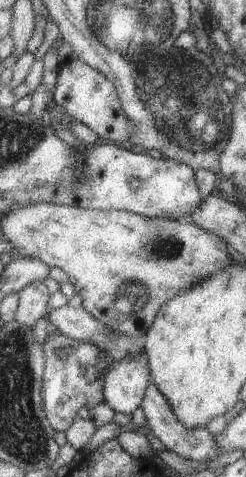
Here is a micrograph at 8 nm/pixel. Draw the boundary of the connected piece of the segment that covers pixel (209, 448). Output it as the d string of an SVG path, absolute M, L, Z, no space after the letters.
M150 380L147 384L147 389L144 395L144 400L141 402L142 410L146 415L148 426L151 428L154 436L162 442L166 449L176 452L184 458L193 460L208 460L215 459L218 456L218 448L214 442L213 435L210 434L206 427L194 427L187 429L183 422L175 415L170 403L166 397L158 390L154 381Z

